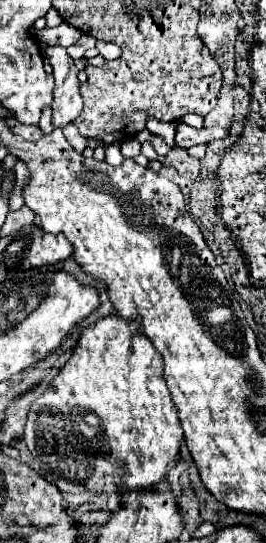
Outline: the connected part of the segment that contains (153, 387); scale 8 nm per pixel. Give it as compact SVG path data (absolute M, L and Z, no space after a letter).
M113 315L83 329L73 357L53 379L49 391L29 409L25 443L43 477L61 491L121 493L149 489L163 481L169 469L175 467L183 445L183 429L171 393L165 381L161 381L161 355L145 335L137 333L137 327L137 323L129 325Z

